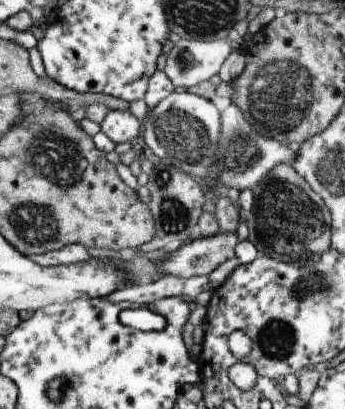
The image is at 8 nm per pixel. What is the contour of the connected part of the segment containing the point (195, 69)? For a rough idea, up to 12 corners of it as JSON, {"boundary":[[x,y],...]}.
{"boundary":[[245,39],[179,40],[164,71],[179,88],[209,81]]}

